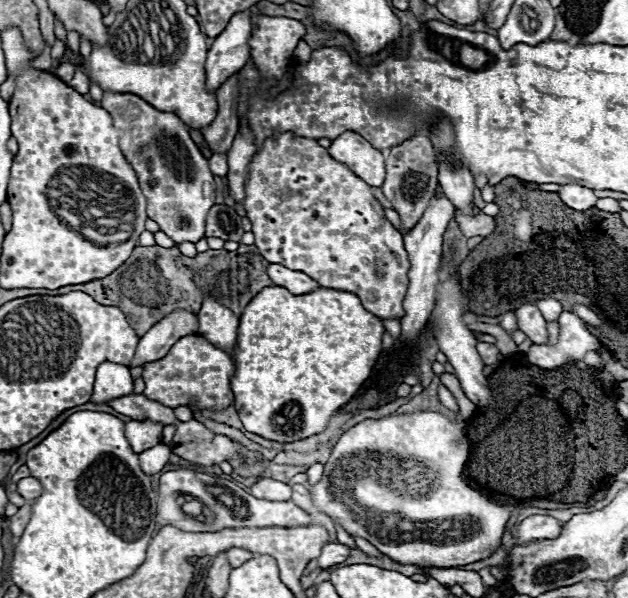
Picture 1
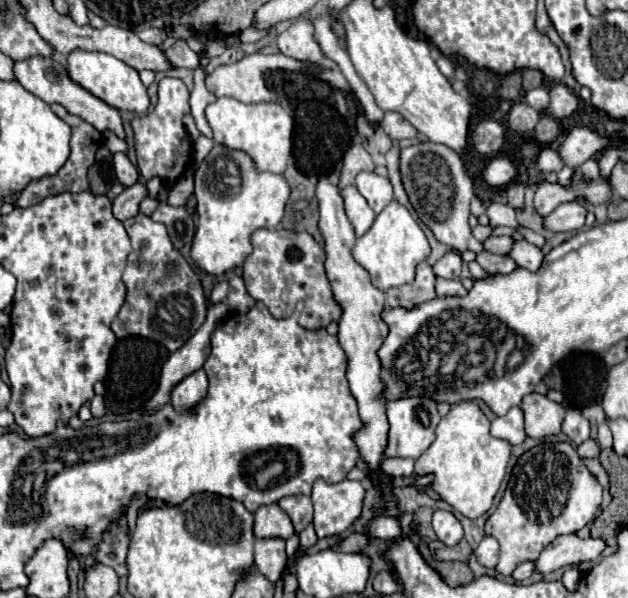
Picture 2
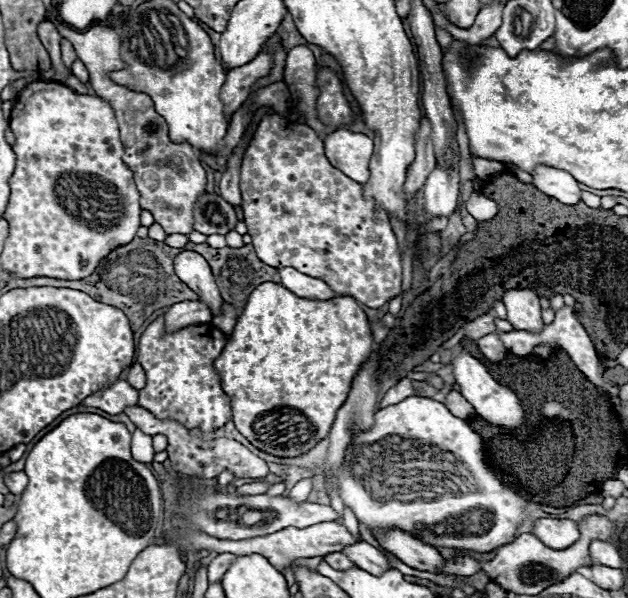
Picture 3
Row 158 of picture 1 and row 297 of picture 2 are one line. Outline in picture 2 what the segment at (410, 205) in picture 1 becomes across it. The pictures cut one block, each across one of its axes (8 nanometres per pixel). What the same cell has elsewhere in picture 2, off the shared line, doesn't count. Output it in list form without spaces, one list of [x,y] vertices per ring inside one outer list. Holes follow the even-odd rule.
[[[420,262],[416,266],[416,278],[410,284],[390,288],[386,292],[386,302],[390,308],[398,308],[398,306],[400,308],[414,308],[416,304],[436,298],[434,282],[436,282],[436,276],[432,274],[432,268],[426,262]]]

